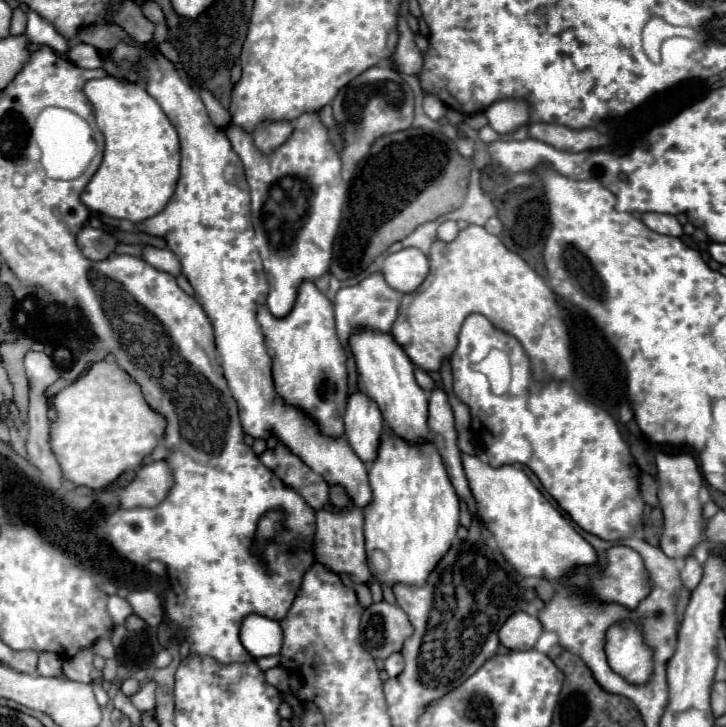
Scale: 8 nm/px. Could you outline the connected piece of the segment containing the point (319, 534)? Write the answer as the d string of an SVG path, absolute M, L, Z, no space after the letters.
M351 507L349 511L331 513L331 511L317 511L317 531L315 531L315 559L335 573L345 573L353 583L367 583L369 581L369 567L365 557L365 539L361 533L361 507Z

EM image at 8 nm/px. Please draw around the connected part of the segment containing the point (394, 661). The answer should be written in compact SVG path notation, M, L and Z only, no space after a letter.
M393 653L385 661L385 671L389 673L389 677L397 677L403 671L403 655L401 653Z

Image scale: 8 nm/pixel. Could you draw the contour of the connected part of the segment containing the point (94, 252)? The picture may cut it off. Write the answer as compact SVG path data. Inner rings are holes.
M89 225L81 227L81 231L77 233L77 245L81 249L81 253L87 257L87 259L93 259L93 261L101 261L105 257L109 257L117 245L115 237L109 235L107 231L103 229L93 229Z

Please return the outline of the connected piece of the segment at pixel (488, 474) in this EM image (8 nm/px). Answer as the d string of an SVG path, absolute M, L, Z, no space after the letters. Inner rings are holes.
M461 453L463 469L477 501L479 515L493 533L505 561L523 577L559 579L575 565L597 561L595 549L573 529L573 525L545 499L519 465L491 467L477 455Z

